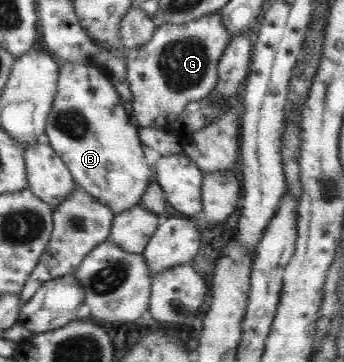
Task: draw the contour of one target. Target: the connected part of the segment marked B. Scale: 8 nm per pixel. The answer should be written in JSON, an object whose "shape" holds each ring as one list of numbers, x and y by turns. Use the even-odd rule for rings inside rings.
{"shape":[[64,61,58,69,57,88,50,114,46,117,45,137,68,167,75,184,97,201,108,205,114,211,114,216,138,205,150,181,154,180,155,172,146,162,138,128,130,123,130,116,124,109,124,101,118,95,114,82,108,78,108,73,102,72,96,65]]}

